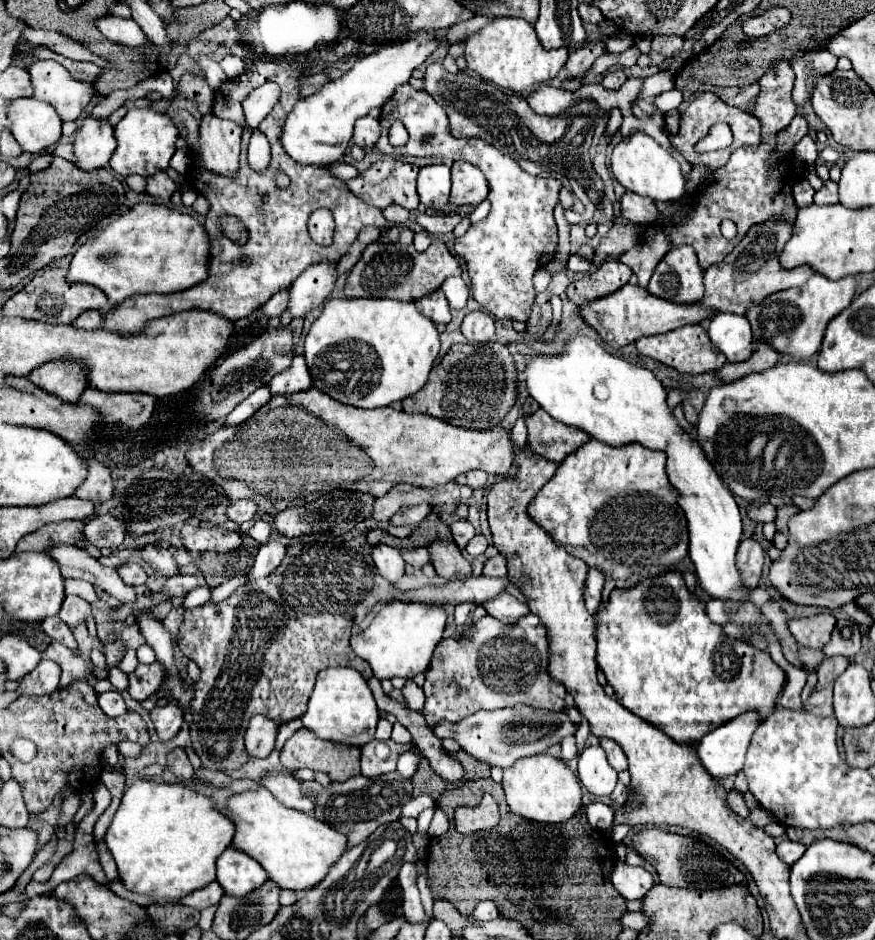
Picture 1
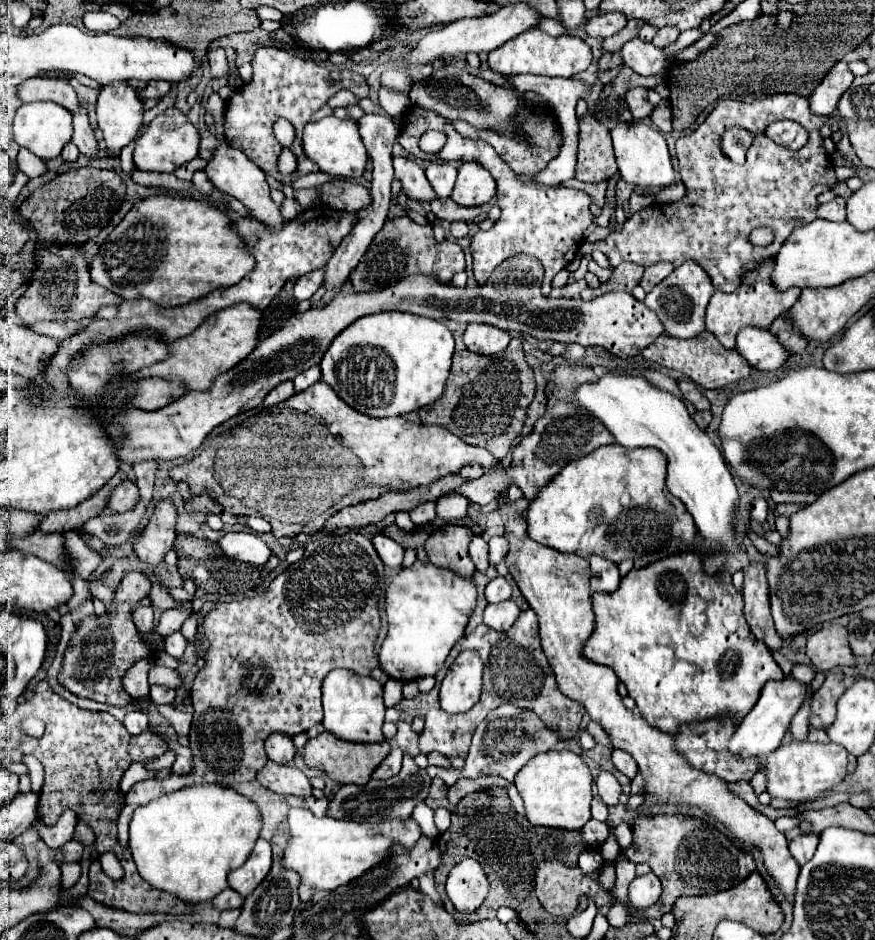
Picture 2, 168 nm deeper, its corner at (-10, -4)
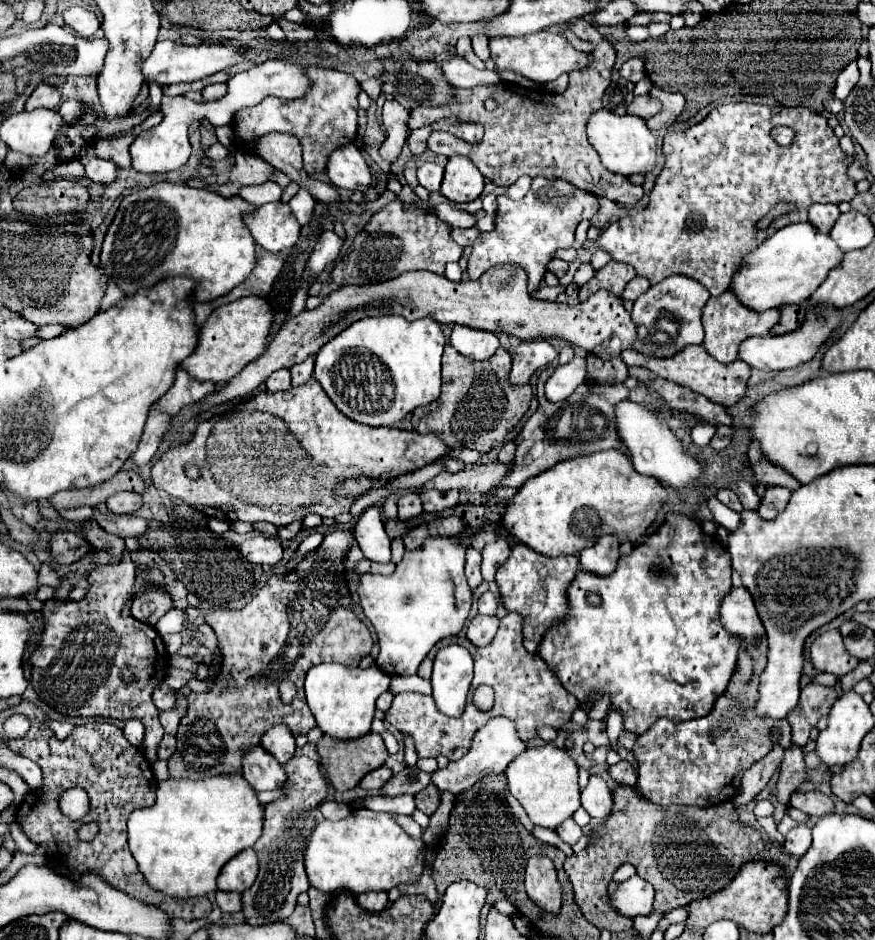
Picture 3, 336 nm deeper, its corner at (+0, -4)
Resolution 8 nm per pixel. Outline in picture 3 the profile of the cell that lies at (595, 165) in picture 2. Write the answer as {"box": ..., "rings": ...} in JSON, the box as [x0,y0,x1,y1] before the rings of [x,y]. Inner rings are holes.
{"box":[409,19,643,205],"rings":[[[575,19],[571,31],[589,43],[593,43],[593,63],[585,69],[569,73],[569,87],[565,93],[555,95],[543,89],[525,89],[521,85],[481,85],[473,89],[455,89],[457,101],[449,107],[417,107],[411,111],[409,129],[419,129],[431,125],[439,119],[459,119],[465,123],[479,123],[485,127],[485,135],[479,145],[465,143],[449,133],[433,133],[429,137],[429,149],[447,157],[463,155],[471,159],[477,169],[495,185],[507,187],[521,175],[565,179],[579,189],[607,197],[615,203],[635,205],[643,197],[641,185],[631,185],[623,175],[613,175],[607,171],[587,139],[587,121],[601,109],[601,97],[611,83],[611,71],[615,65],[613,45],[585,19]],[[493,99],[497,103],[495,111],[487,111],[483,103]]]}

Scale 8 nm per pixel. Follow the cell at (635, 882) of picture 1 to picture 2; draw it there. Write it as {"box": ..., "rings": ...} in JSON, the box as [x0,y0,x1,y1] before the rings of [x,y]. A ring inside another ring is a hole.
{"box":[629,873,661,909],"rings":[[[653,873],[635,877],[629,885],[629,899],[631,899],[631,905],[637,909],[655,905],[659,897],[661,897],[661,883]]]}

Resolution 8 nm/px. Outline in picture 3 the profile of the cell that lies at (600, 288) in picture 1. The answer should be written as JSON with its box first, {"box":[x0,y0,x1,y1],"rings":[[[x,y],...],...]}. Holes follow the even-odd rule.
{"box":[579,261,637,301],"rings":[[[609,261],[603,269],[599,269],[599,271],[595,273],[595,277],[593,277],[587,285],[583,285],[583,287],[579,289],[579,299],[583,301],[583,299],[587,299],[591,293],[595,293],[595,291],[599,291],[599,289],[607,289],[607,291],[611,291],[613,295],[621,297],[625,285],[627,285],[635,275],[637,275],[637,273],[635,273],[635,269],[633,269],[631,265],[625,265],[625,263],[619,263],[619,261]]]}

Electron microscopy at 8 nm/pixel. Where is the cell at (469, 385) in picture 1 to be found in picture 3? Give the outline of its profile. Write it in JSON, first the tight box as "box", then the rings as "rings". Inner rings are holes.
{"box":[411,345,533,453],"rings":[[[445,345],[441,395],[431,405],[413,411],[413,419],[411,419],[413,427],[419,433],[435,433],[449,445],[449,449],[467,447],[467,449],[477,449],[481,453],[489,453],[491,449],[501,449],[507,433],[511,433],[515,425],[521,421],[521,417],[527,413],[533,397],[531,385],[513,385],[509,381],[509,371],[511,371],[511,355],[503,347],[499,347],[497,353],[485,361],[471,361],[467,357],[461,357],[451,345]]]}

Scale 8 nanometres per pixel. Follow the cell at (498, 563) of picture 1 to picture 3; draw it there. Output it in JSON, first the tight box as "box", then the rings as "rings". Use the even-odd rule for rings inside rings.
{"box":[479,591,499,615],"rings":[[[485,591],[479,597],[479,613],[483,613],[483,615],[495,615],[497,607],[499,607],[499,599],[491,591]]]}

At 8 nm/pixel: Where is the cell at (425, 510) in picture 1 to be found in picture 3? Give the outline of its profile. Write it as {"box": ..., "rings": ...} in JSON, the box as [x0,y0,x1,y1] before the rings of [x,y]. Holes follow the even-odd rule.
{"box":[397,493,423,521],"rings":[[[405,493],[403,497],[399,497],[397,505],[399,505],[399,519],[401,519],[401,521],[413,519],[413,517],[417,517],[417,515],[423,513],[421,499],[419,499],[417,493]]]}

